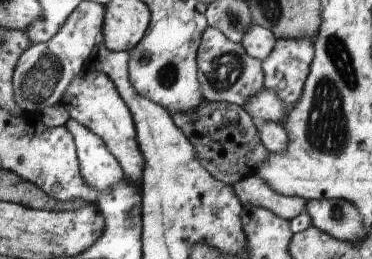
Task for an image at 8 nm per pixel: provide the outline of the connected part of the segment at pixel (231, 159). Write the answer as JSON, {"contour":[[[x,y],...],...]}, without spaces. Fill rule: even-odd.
{"contour":[[[205,98],[199,108],[189,113],[176,113],[175,125],[187,137],[192,137],[198,160],[206,167],[208,173],[224,184],[234,184],[245,177],[256,176],[258,167],[270,155],[258,135],[257,122],[243,107],[226,102],[210,102]]]}

